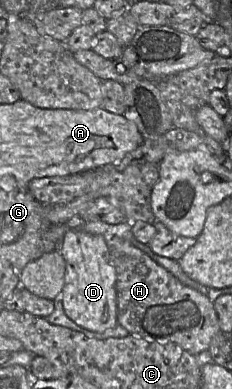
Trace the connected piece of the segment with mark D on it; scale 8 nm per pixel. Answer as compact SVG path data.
M68 229L59 252L66 264L61 292L65 314L77 325L90 331L103 332L115 327L118 324L116 270L104 237L81 229Z

